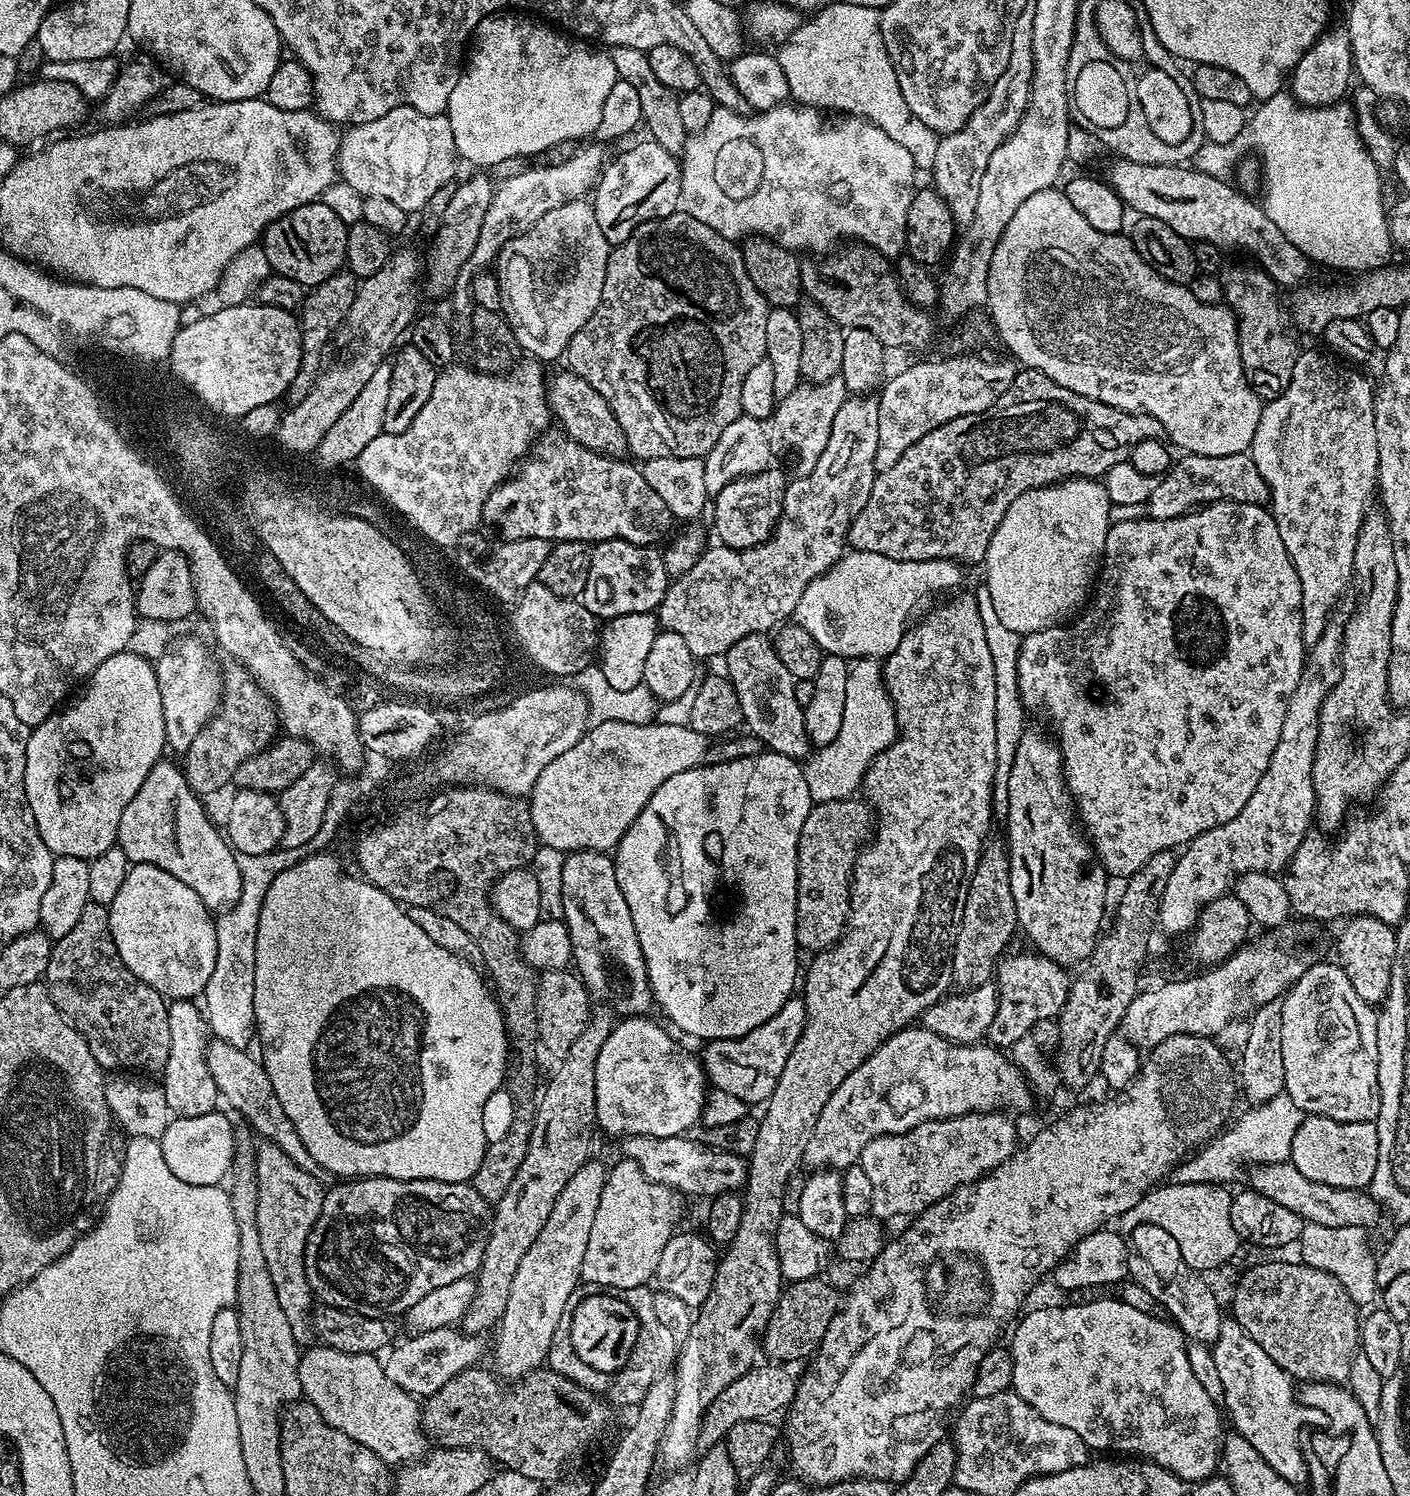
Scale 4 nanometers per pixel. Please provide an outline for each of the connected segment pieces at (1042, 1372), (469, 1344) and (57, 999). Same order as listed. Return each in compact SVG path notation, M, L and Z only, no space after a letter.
M1121 1298L1088 1300L1085 1304L1068 1304L1065 1308L1034 1309L1024 1321L1021 1319L1015 1325L1016 1333L1012 1336L1012 1344L1010 1343L1014 1366L1011 1391L1018 1393L1026 1402L1030 1402L1030 1406L1034 1406L1034 1410L1038 1410L1038 1414L1042 1414L1046 1422L1058 1422L1058 1426L1074 1430L1074 1434L1078 1434L1078 1438L1082 1438L1082 1442L1086 1442L1089 1449L1109 1448L1112 1451L1109 1453L1112 1454L1127 1454L1132 1458L1146 1460L1170 1470L1170 1474L1183 1480L1211 1480L1217 1475L1218 1465L1221 1463L1221 1441L1226 1435L1226 1424L1222 1419L1221 1409L1210 1400L1190 1368L1185 1335L1171 1319L1159 1320L1158 1317L1159 1315L1143 1313L1140 1309L1128 1306Z
M456 1326L421 1332L408 1339L412 1340L406 1341L405 1344L397 1343L387 1353L388 1360L383 1361L384 1373L388 1375L390 1382L417 1398L433 1396L458 1374L462 1374L468 1368L477 1367L481 1363L480 1355L484 1352L475 1335Z
M90 902L86 906L86 910L82 910L82 915L79 916L77 924L70 930L70 934L66 934L62 939L53 943L46 973L46 987L52 995L54 1006L58 1006L58 1010L68 1019L68 1023L84 1035L84 1039L88 1041L90 1046L90 1054L94 1054L94 1058L100 1063L101 1068L105 1070L123 1070L129 1074L152 1074L148 1072L159 1073L166 1066L166 1062L170 1058L169 1001L161 996L158 990L146 986L146 982L142 982L129 970L126 962L122 962L122 954L118 954L118 946L114 946L114 934L110 934L110 918L108 917L108 908L105 905Z

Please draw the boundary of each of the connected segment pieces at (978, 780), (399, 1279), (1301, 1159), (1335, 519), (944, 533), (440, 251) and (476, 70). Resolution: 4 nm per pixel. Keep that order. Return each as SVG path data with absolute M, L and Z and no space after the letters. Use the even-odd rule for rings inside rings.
M961 591L959 594L961 596L953 595L951 598L953 600L948 600L945 602L941 608L936 608L932 613L929 614L928 617L925 618L921 624L913 623L911 627L909 627L908 632L902 638L902 642L898 642L898 650L894 650L892 653L887 656L887 658L883 661L882 667L884 669L884 685L886 686L886 690L890 694L890 698L892 699L892 705L896 708L896 726L898 729L898 738L889 746L887 750L885 750L882 754L878 756L876 761L871 764L868 768L868 772L864 775L864 783L862 785L862 796L865 801L870 805L873 813L874 813L874 835L865 843L864 847L860 849L859 852L856 853L856 865L852 867L852 901L850 902L850 910L848 911L848 927L844 929L844 932L840 936L840 940L837 944L833 944L832 947L824 949L823 952L816 953L816 957L814 958L814 962L810 967L803 973L802 976L802 992L804 988L804 993L802 993L802 999L805 1006L805 1026L802 1030L801 1037L798 1038L797 1045L794 1046L793 1053L790 1054L790 1058L786 1058L786 1066L782 1069L782 1078L778 1078L778 1086L774 1086L774 1090L770 1094L770 1098L763 1105L762 1111L764 1111L764 1116L761 1115L759 1117L760 1125L758 1126L758 1138L754 1142L754 1146L752 1147L752 1151L750 1155L747 1157L748 1161L748 1178L746 1181L746 1187L743 1189L742 1195L744 1198L744 1213L742 1214L742 1226L738 1226L738 1234L734 1234L734 1242L730 1245L727 1245L726 1251L728 1252L719 1257L717 1266L716 1266L716 1277L713 1280L713 1288L710 1290L709 1297L706 1298L703 1305L701 1305L698 1311L695 1313L692 1329L690 1330L689 1338L682 1343L682 1349L678 1354L678 1361L676 1362L674 1368L674 1379L677 1386L677 1394L676 1398L674 1398L674 1408L673 1408L673 1418L671 1418L671 1422L666 1428L665 1436L661 1439L661 1446L659 1450L659 1463L661 1465L665 1464L668 1467L668 1470L680 1470L685 1466L691 1465L694 1460L694 1455L692 1454L698 1450L698 1445L700 1443L700 1427L702 1426L702 1422L704 1421L705 1414L708 1413L708 1407L714 1402L716 1398L732 1382L737 1380L738 1378L742 1378L749 1372L749 1370L757 1363L756 1360L756 1352L761 1351L762 1348L762 1337L765 1332L768 1331L768 1323L770 1322L770 1318L774 1314L774 1310L776 1309L776 1304L780 1301L780 1294L782 1289L785 1287L786 1281L780 1272L779 1268L779 1256L776 1253L775 1248L775 1238L776 1231L778 1230L779 1222L786 1215L784 1211L784 1188L788 1185L788 1179L791 1176L797 1175L798 1169L801 1167L802 1161L804 1159L804 1155L806 1154L806 1142L810 1142L810 1134L814 1134L814 1126L818 1126L818 1114L822 1114L822 1106L826 1106L826 1102L830 1102L830 1094L834 1094L834 1090L838 1090L838 1086L842 1086L842 1082L851 1074L854 1070L858 1070L858 1066L862 1066L862 1062L866 1062L866 1058L870 1058L877 1052L880 1046L889 1040L893 1036L895 1032L900 1032L903 1028L909 1027L913 1022L919 1021L921 1017L923 1017L924 1011L927 1010L930 1006L934 1006L935 1004L939 1004L941 1000L944 999L946 993L953 987L953 982L951 978L951 967L953 965L953 957L954 957L954 948L955 943L958 939L959 927L962 926L962 918L963 918L963 910L966 907L966 898L967 891L970 890L970 878L974 878L974 870L978 866L978 860L980 858L980 852L983 850L986 841L989 839L990 833L988 831L991 830L992 824L994 825L994 817L992 812L992 784L995 782L995 684L994 684L994 665L993 659L990 658L990 647L988 647L986 642L986 633L985 627L982 624L982 614L980 613L980 605L978 603L977 598L971 596L970 593Z
M369 1176L352 1178L347 1182L337 1184L340 1184L337 1188L329 1187L324 1193L322 1210L310 1230L310 1238L306 1242L306 1254L304 1255L306 1278L312 1287L313 1297L321 1305L350 1310L363 1316L400 1318L410 1310L410 1306L417 1304L426 1294L430 1294L430 1290L438 1290L438 1286L450 1286L450 1282L458 1282L458 1278L475 1277L476 1273L480 1271L480 1263L486 1254L486 1242L490 1242L494 1212L488 1201L482 1198L482 1194L478 1194L478 1190L472 1188L471 1183L447 1184L444 1180L399 1180L385 1176Z
M1308 1116L1294 1136L1290 1162L1314 1182L1339 1188L1367 1189L1378 1166L1378 1130L1375 1123L1366 1120L1340 1124L1325 1116Z
M1301 351L1294 362L1294 374L1290 374L1290 382L1285 386L1280 395L1267 401L1260 409L1258 418L1258 430L1254 430L1254 442L1250 449L1250 455L1254 466L1258 466L1260 477L1268 487L1270 511L1274 522L1278 526L1278 534L1282 536L1282 546L1286 546L1286 554L1290 554L1290 562L1294 562L1294 570L1298 570L1298 582L1302 582L1302 638L1305 645L1311 646L1322 638L1327 630L1330 620L1328 615L1332 607L1340 600L1340 595L1353 583L1352 567L1354 566L1354 548L1358 546L1358 532L1364 521L1364 516L1370 510L1368 504L1374 500L1374 493L1378 488L1378 446L1376 445L1376 431L1374 430L1374 406L1376 398L1374 387L1360 372L1352 366L1343 363L1335 364L1331 355L1323 356L1320 352Z
M1024 368L1017 371L1012 384L1004 394L989 409L983 413L970 414L966 417L954 418L949 424L938 426L930 430L917 444L910 446L902 458L894 466L885 472L877 471L876 481L870 490L870 498L866 506L858 514L858 518L848 531L848 544L857 552L869 552L870 554L886 554L886 558L898 558L899 560L954 560L961 565L983 565L984 556L988 553L990 538L994 530L998 530L998 522L1010 510L1010 502L1026 490L1032 488L1044 488L1046 485L1060 483L1068 479L1100 478L1105 475L1108 468L1116 463L1127 461L1128 453L1132 447L1143 440L1164 440L1166 438L1165 427L1162 422L1153 416L1147 416L1145 412L1123 412L1114 406L1106 406L1097 400L1091 400L1085 396L1074 394L1074 390L1066 390L1066 386L1058 386L1046 374L1034 371L1033 368Z
M472 176L463 185L457 187L454 198L450 198L450 206L446 206L446 214L442 214L440 228L431 237L432 249L426 256L426 280L432 288L451 289L456 283L458 274L464 269L464 263L474 254L474 245L478 242L478 233L482 231L482 218L486 218L486 210L490 210L494 182L488 176Z
M524 14L484 16L475 30L466 67L448 103L446 115L450 130L454 130L456 155L472 164L504 164L515 156L536 156L567 140L583 141L588 138L583 136L591 132L593 135L599 129L602 106L616 79L611 55L583 39L573 38Z

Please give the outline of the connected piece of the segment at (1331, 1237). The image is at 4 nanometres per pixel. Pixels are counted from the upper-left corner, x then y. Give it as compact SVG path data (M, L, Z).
M1305 1223L1298 1241L1299 1259L1308 1268L1322 1270L1334 1278L1338 1278L1357 1307L1372 1303L1380 1285L1376 1280L1375 1253L1368 1244L1369 1233L1362 1227L1326 1227L1317 1223Z

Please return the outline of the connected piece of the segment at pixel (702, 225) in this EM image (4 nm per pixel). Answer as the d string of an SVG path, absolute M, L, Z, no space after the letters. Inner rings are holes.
M682 210L672 212L666 218L658 218L650 222L642 222L626 242L615 245L609 251L608 265L606 266L606 282L602 282L602 298L600 305L594 310L590 322L574 334L568 343L566 353L567 367L584 376L586 382L594 385L601 383L600 376L605 376L620 392L629 392L640 403L640 412L648 419L648 432L654 439L660 440L664 436L665 449L671 450L682 458L701 458L708 455L708 451L722 438L722 430L730 426L742 415L740 403L742 402L742 382L746 382L746 374L750 374L753 366L758 366L766 358L766 318L770 311L768 300L750 282L750 274L746 274L744 253L733 241L722 234L710 230L706 222L698 222L698 218L690 218Z

